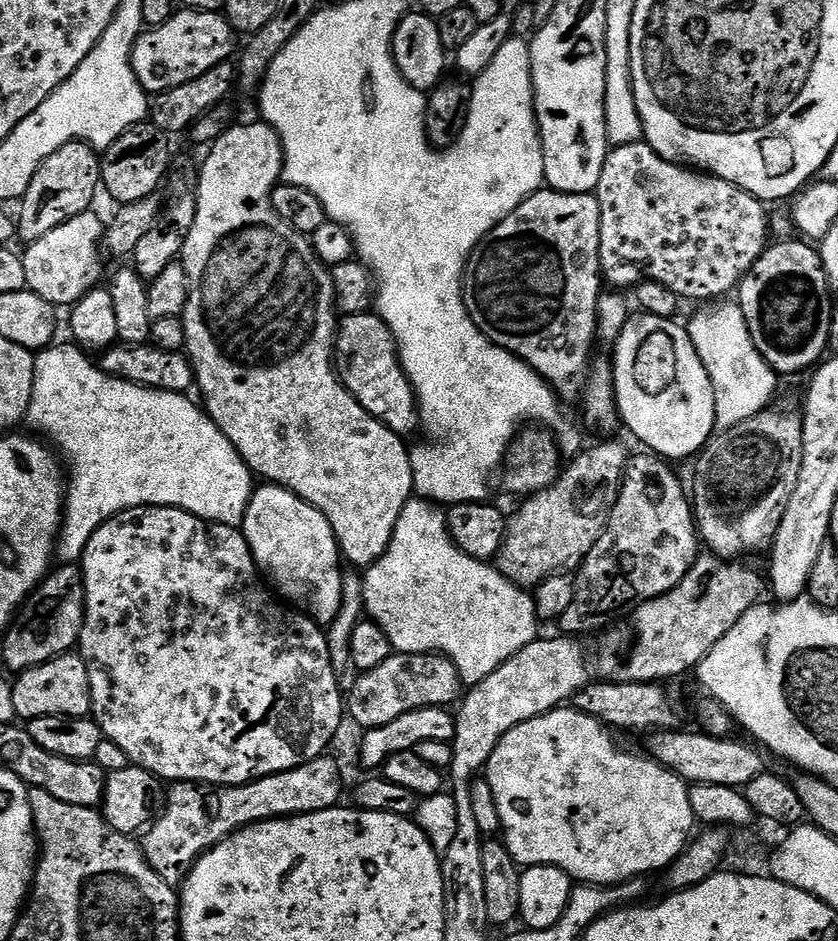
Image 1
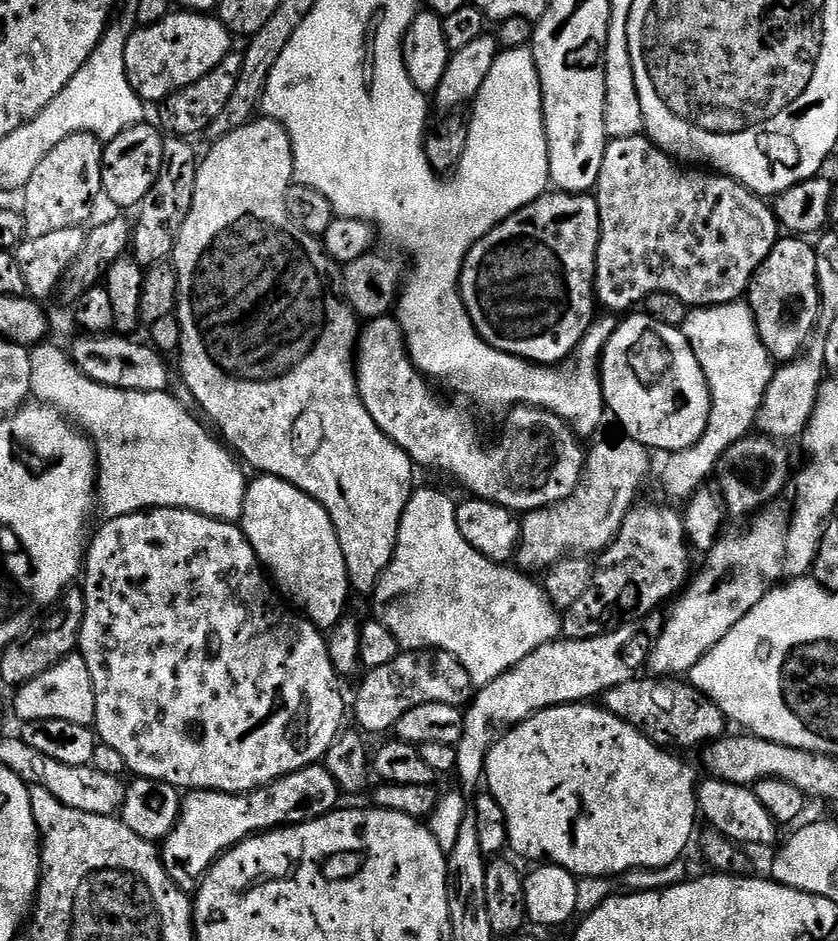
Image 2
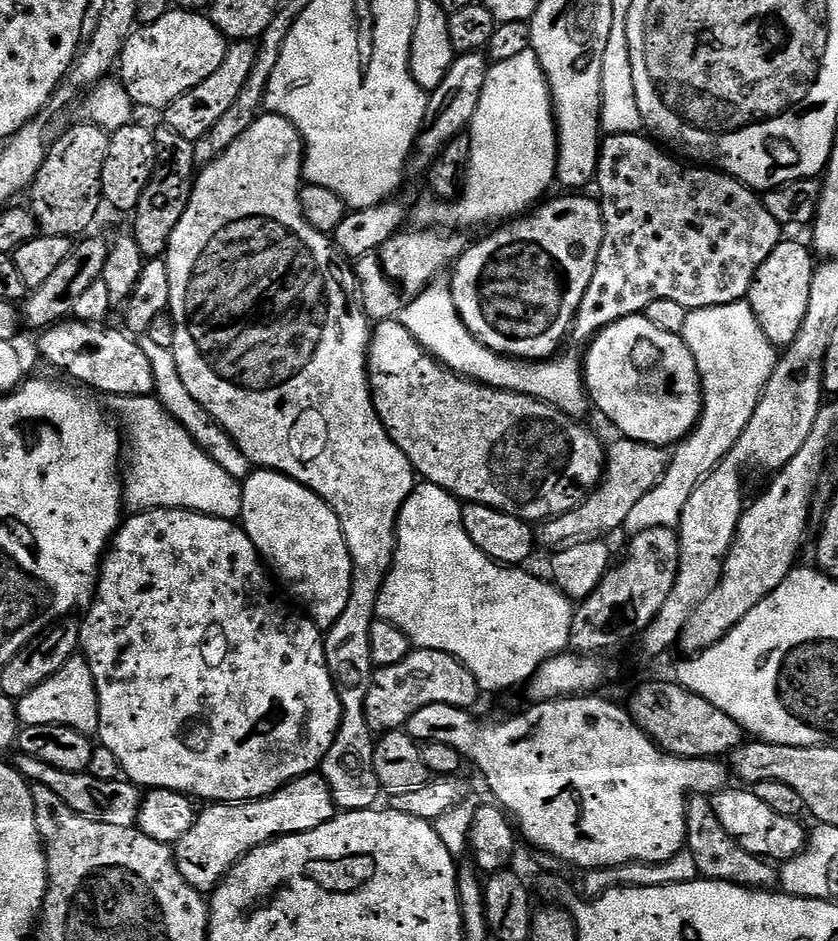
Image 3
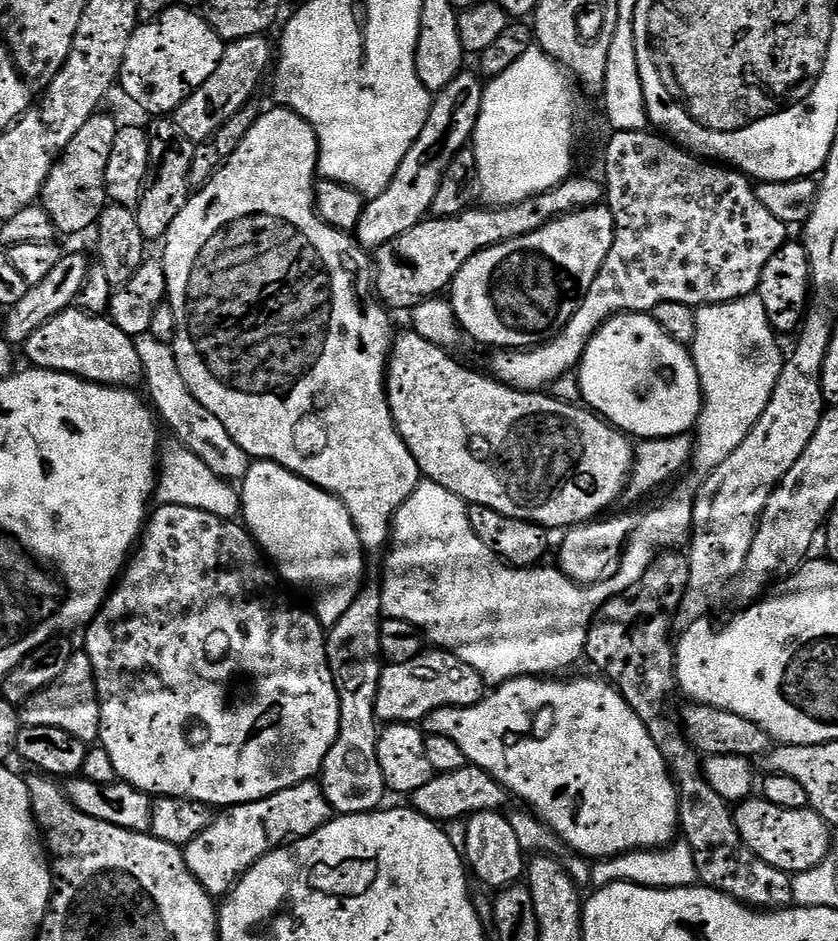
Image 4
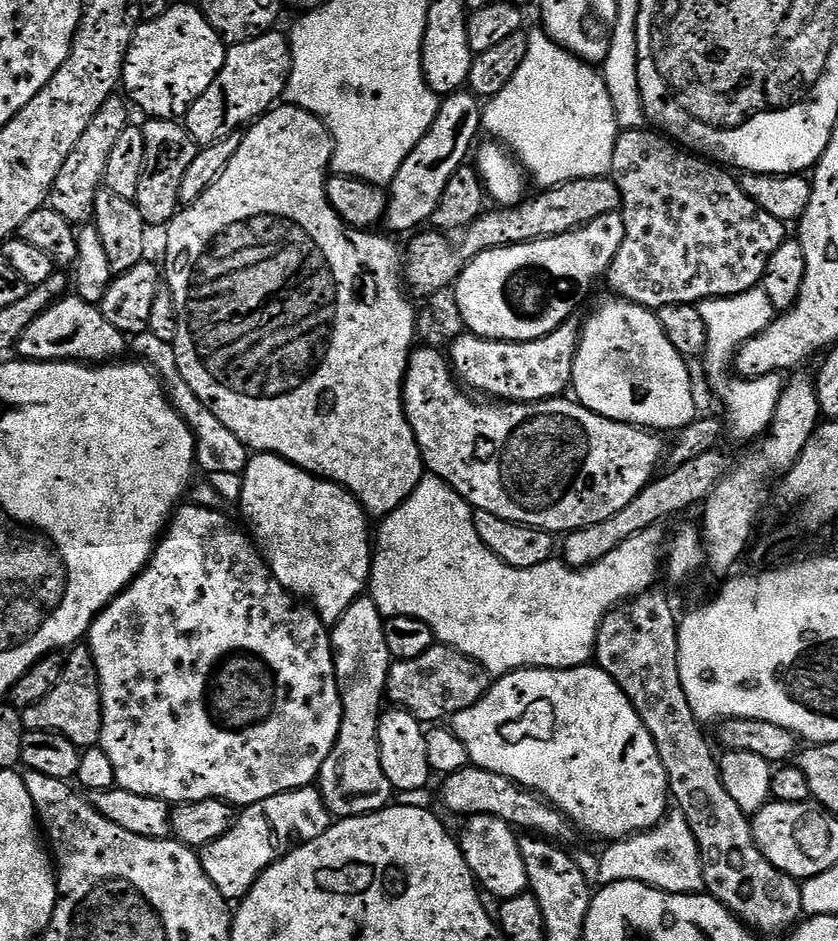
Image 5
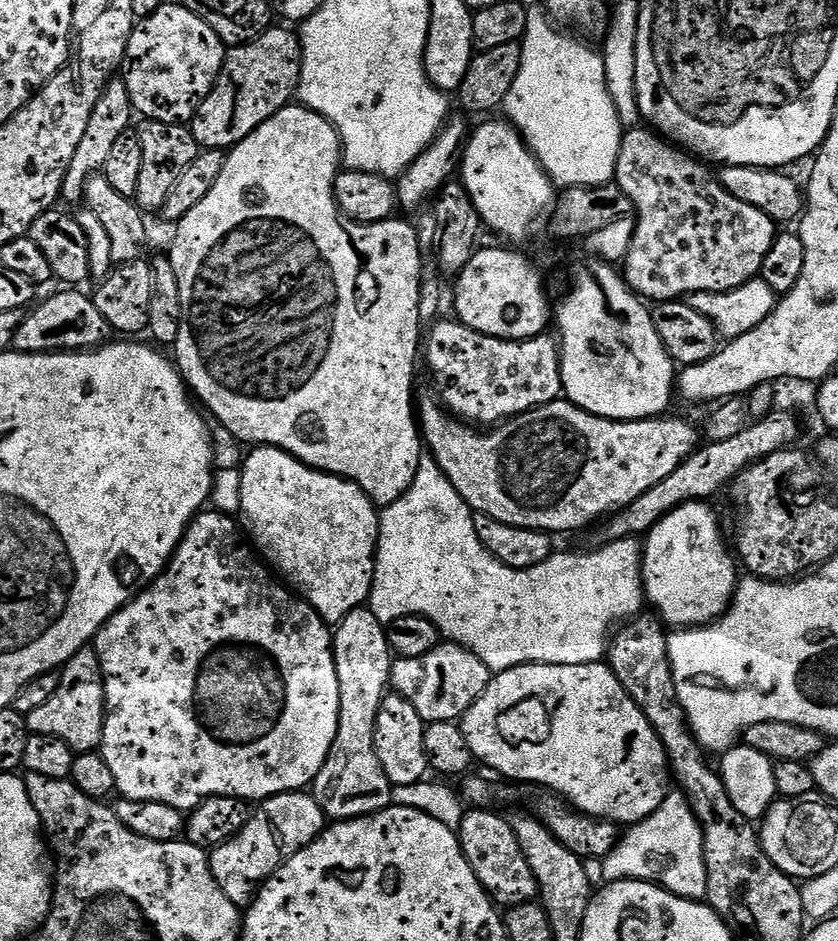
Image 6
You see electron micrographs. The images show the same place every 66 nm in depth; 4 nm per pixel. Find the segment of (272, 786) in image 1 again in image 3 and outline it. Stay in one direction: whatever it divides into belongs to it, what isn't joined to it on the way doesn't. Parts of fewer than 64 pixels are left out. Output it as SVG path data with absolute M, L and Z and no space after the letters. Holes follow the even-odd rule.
M320 774L297 776L274 794L260 800L212 802L199 809L194 826L190 826L190 830L186 830L175 844L176 865L180 876L186 878L194 890L211 894L224 881L228 871L258 846L280 836L314 830L337 815L330 786Z

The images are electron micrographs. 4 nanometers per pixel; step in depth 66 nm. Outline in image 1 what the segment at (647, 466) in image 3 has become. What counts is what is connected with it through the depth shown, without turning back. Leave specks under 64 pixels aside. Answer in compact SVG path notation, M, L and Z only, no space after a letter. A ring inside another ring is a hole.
M596 444L593 448L585 447L580 455L571 457L569 464L572 465L570 465L569 468L567 465L567 467L563 469L559 479L556 480L556 483L553 484L552 487L547 488L542 492L538 492L534 496L527 497L527 499L521 503L524 505L522 505L513 516L510 516L510 519L507 521L504 541L500 547L500 553L496 556L494 566L506 578L510 578L510 582L514 582L518 585L519 588L525 590L536 590L545 580L550 579L552 576L558 576L565 570L579 569L580 565L584 563L584 559L588 557L590 550L594 550L598 538L602 538L602 534L608 525L608 520L612 517L612 512L616 508L616 503L620 500L620 494L624 486L626 473L630 467L630 452L627 452L627 450L620 444Z

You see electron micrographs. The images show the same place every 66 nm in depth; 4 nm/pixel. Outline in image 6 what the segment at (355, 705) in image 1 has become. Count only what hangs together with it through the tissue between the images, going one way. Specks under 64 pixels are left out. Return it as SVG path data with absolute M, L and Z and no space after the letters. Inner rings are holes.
M442 642L430 650L430 654L422 654L422 658L393 659L390 688L395 695L406 698L406 702L410 702L410 706L414 706L428 724L456 722L468 713L478 698L482 698L493 675L486 662L482 662L482 658L469 648Z

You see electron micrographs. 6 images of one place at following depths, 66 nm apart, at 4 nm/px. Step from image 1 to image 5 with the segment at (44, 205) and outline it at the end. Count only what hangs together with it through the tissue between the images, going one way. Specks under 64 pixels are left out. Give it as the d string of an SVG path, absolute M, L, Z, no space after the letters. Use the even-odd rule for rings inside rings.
M113 94L101 106L98 114L94 114L90 126L86 126L82 138L78 138L78 142L70 150L70 156L62 162L62 168L58 170L58 176L52 183L52 193L48 196L48 204L62 218L69 220L73 226L84 226L92 220L94 198L98 198L98 194L102 190L106 162L110 159L110 150L114 147L118 134L122 134L122 130L129 127L129 105L123 99L121 100L119 100L119 95Z

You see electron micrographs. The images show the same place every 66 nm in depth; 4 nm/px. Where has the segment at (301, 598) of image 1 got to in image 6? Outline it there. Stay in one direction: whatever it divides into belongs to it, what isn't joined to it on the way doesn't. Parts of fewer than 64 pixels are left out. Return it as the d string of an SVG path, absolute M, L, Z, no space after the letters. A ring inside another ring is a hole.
M253 447L243 457L238 476L239 515L255 551L308 601L324 623L338 625L350 610L365 607L372 594L372 583L376 581L376 543L380 537L380 512L371 498L352 480L319 472L280 448Z

